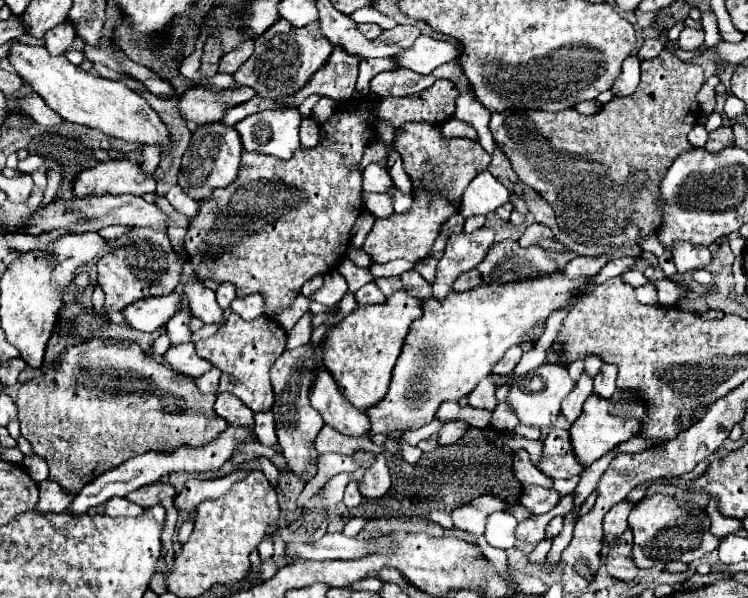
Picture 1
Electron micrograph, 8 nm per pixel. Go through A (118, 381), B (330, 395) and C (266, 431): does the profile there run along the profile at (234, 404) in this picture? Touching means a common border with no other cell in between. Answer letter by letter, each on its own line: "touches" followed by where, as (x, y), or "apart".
A: touches (219, 414)
B: apart
C: touches (254, 420)

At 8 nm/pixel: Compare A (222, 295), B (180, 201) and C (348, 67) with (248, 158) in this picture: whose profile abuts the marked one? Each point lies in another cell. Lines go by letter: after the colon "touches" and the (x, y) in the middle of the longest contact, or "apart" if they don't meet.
A: touches (230, 284)
B: touches (197, 210)
C: touches (346, 100)

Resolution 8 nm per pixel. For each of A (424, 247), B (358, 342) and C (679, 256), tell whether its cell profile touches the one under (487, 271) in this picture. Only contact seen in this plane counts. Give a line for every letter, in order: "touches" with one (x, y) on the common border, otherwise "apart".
A: apart
B: apart
C: apart

